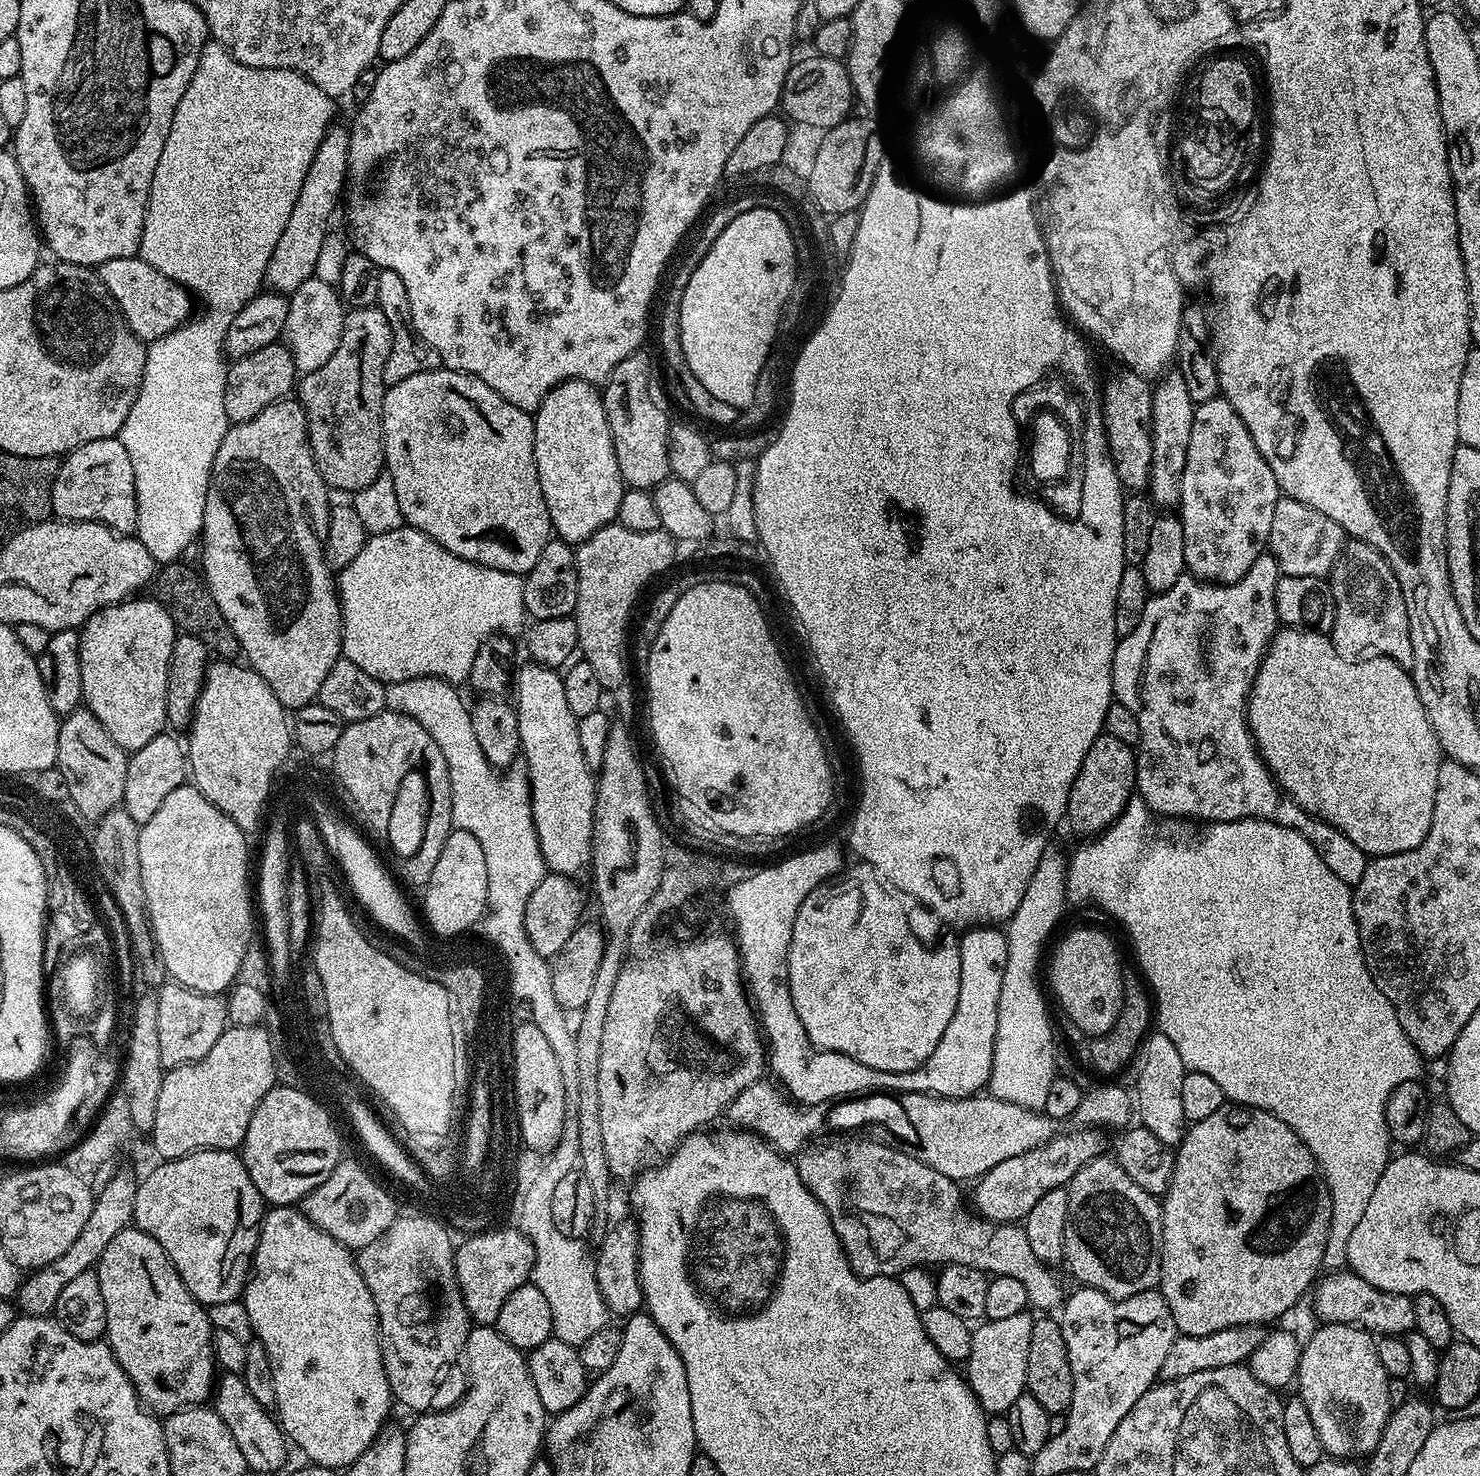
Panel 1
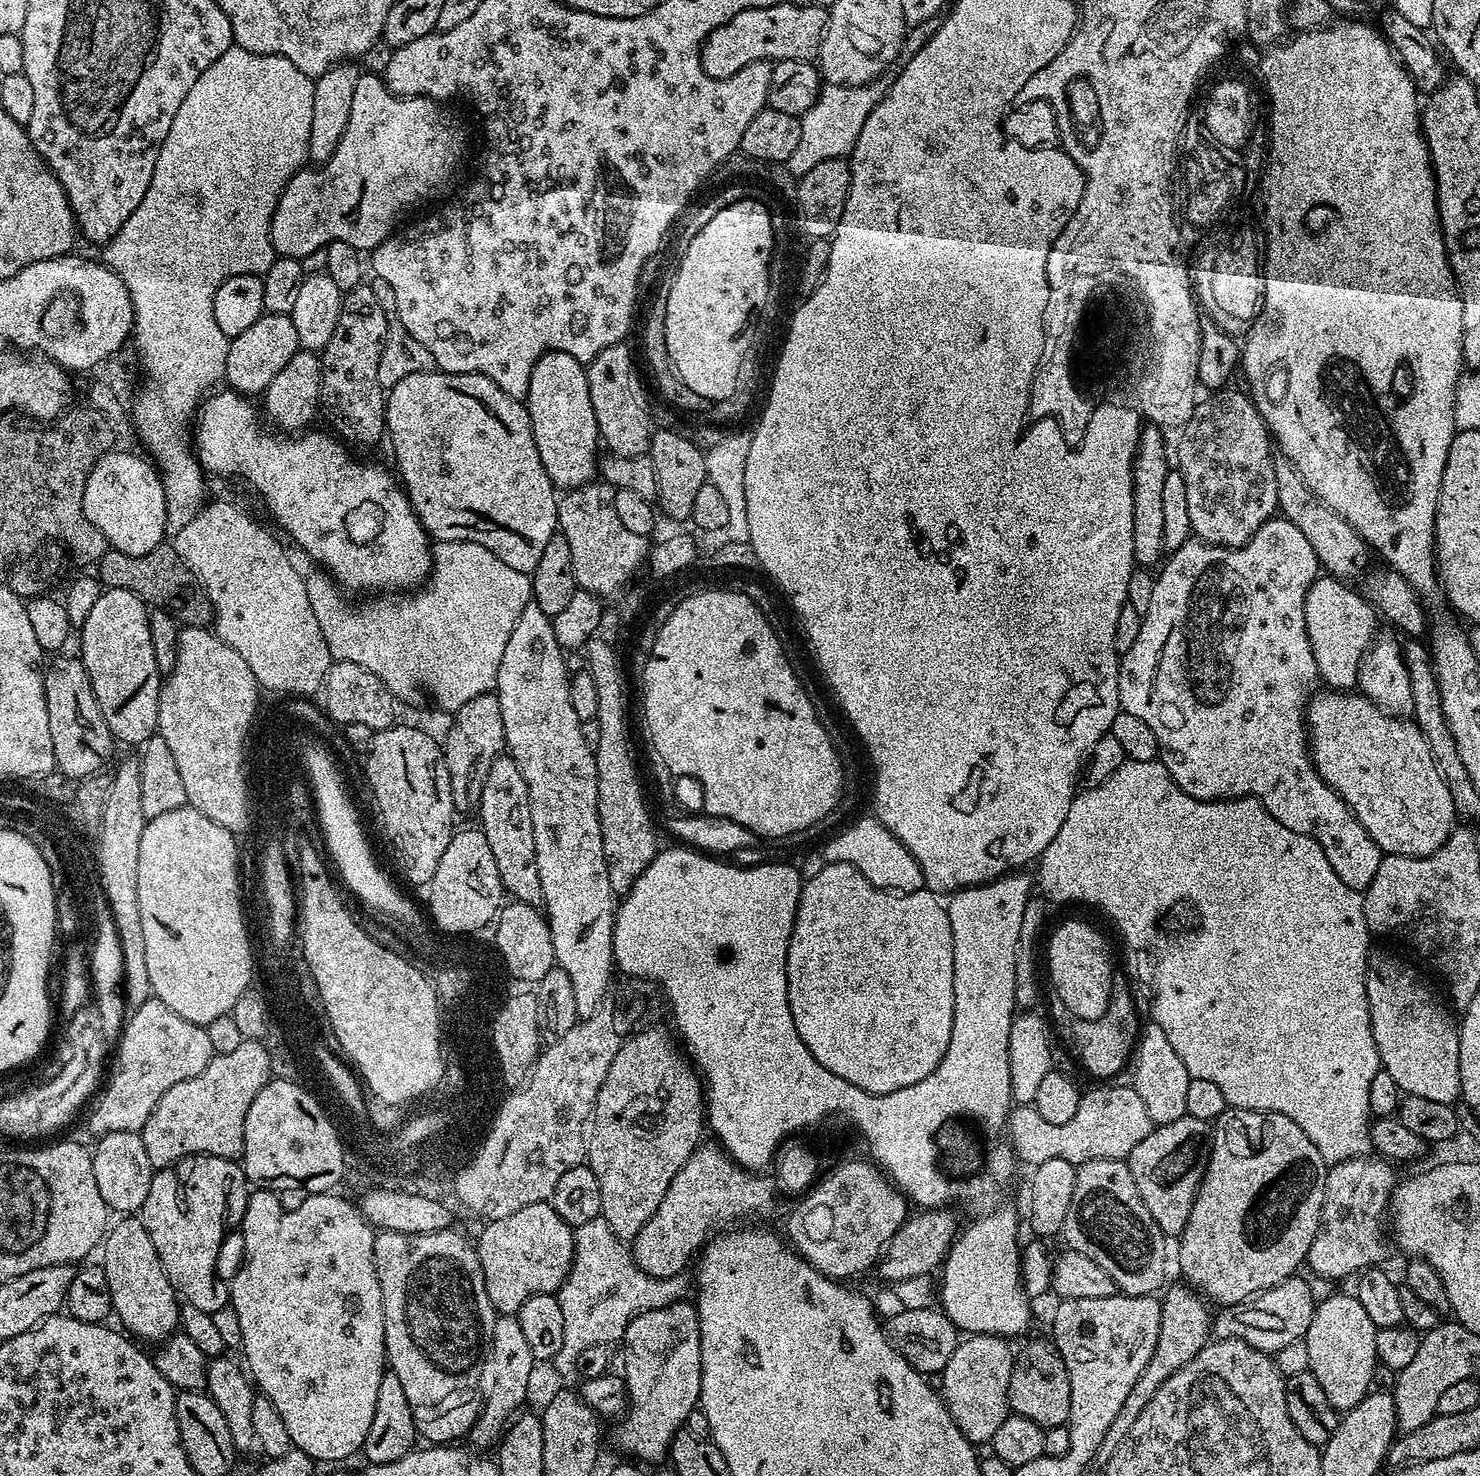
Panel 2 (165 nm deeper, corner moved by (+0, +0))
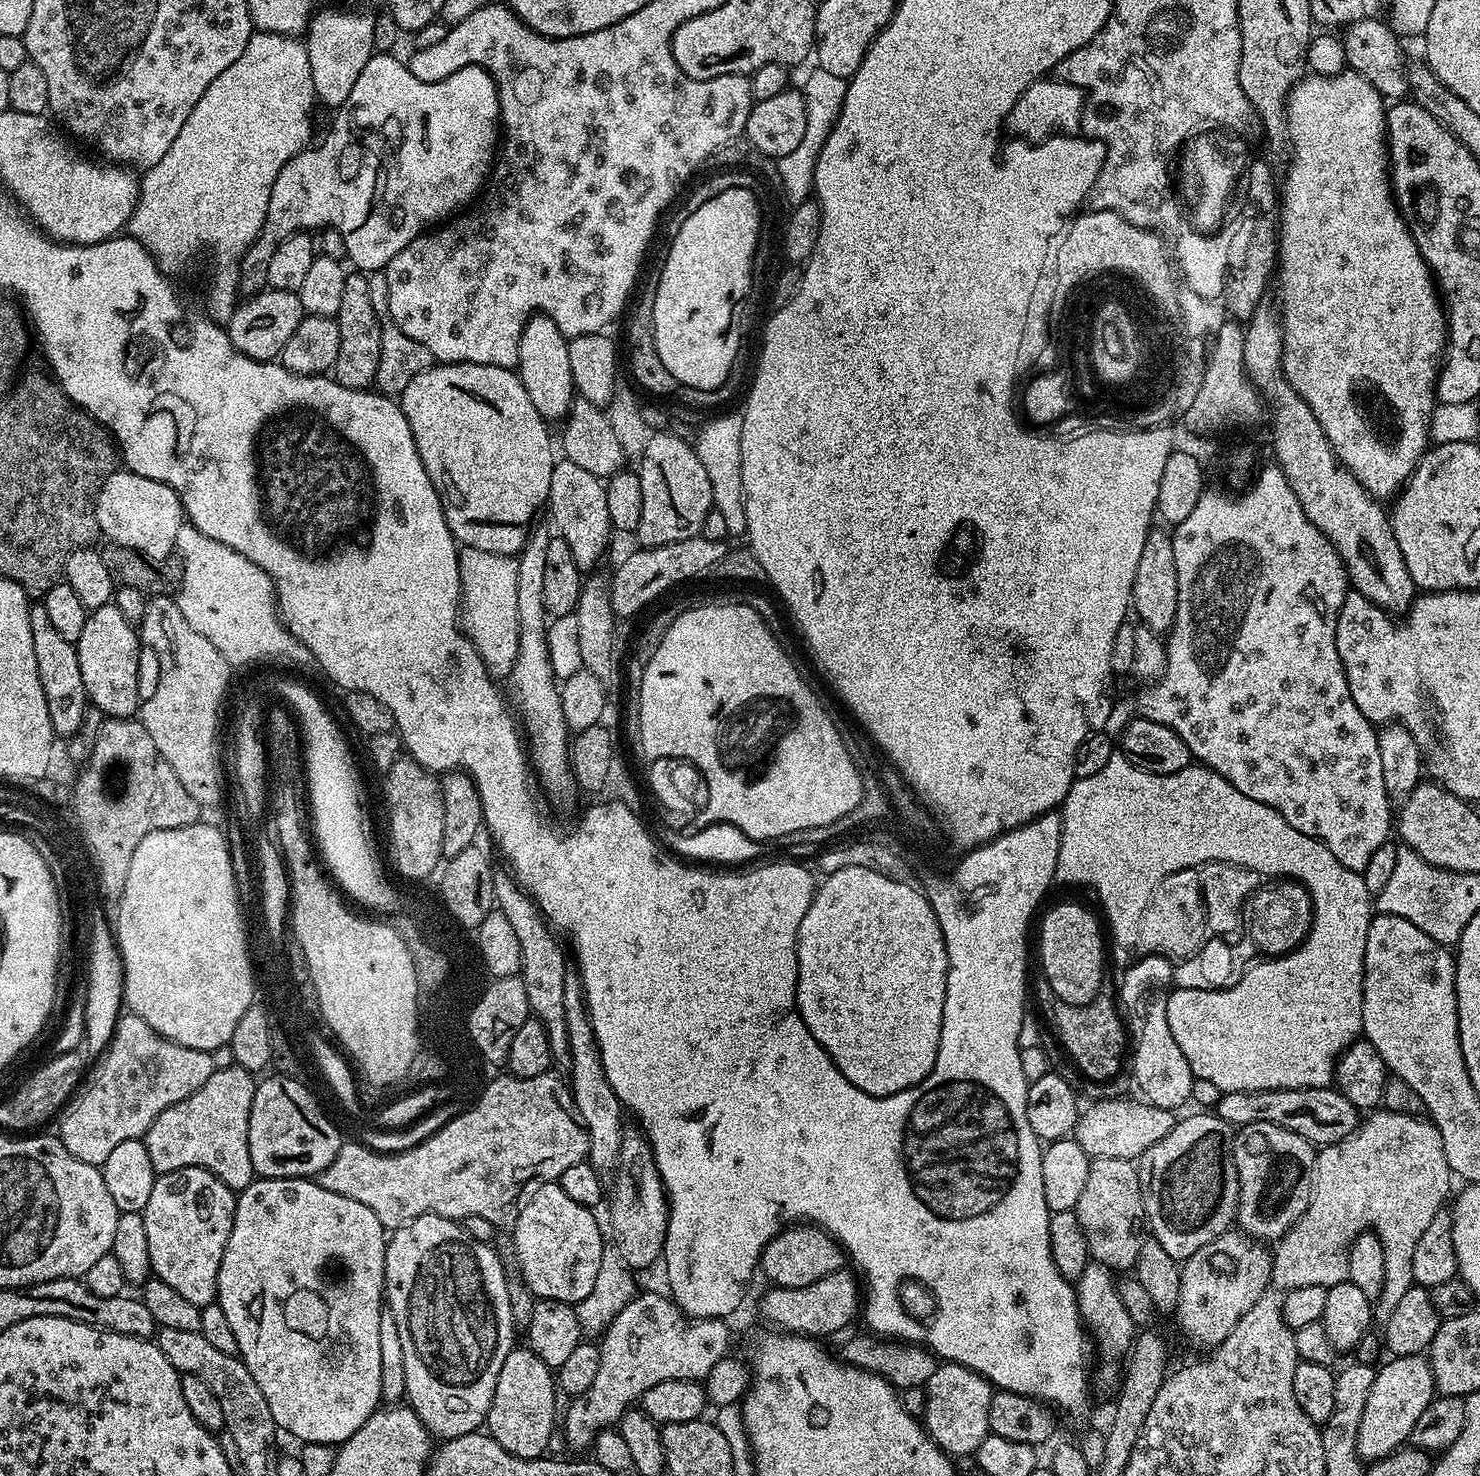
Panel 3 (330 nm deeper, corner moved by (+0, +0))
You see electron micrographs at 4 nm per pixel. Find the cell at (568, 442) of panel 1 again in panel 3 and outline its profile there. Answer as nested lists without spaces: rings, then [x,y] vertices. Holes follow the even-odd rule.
[[[543,314],[534,315],[524,323],[522,338],[518,342],[516,368],[520,381],[522,386],[526,386],[526,394],[530,394],[530,402],[534,402],[534,410],[538,410],[546,422],[563,421],[574,399],[568,342],[569,337],[564,336],[554,321]]]

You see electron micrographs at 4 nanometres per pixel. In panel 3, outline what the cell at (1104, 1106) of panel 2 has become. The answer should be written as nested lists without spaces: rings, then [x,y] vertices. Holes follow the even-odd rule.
[[[1140,1098],[1135,1099],[1100,1100],[1081,1111],[1080,1117],[1076,1119],[1074,1139],[1082,1146],[1082,1150],[1086,1150],[1089,1158],[1122,1158],[1136,1162],[1143,1152],[1154,1146],[1154,1142],[1170,1134],[1170,1130],[1176,1125],[1177,1113]]]

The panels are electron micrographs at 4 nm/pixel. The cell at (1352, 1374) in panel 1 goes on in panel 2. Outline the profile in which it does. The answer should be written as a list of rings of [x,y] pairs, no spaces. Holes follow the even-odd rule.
[[[1331,1294],[1317,1303],[1310,1330],[1306,1330],[1306,1354],[1310,1354],[1308,1371],[1318,1378],[1330,1406],[1347,1410],[1358,1406],[1373,1387],[1372,1375],[1377,1366],[1374,1338],[1376,1326],[1366,1314],[1355,1294],[1337,1296]]]

